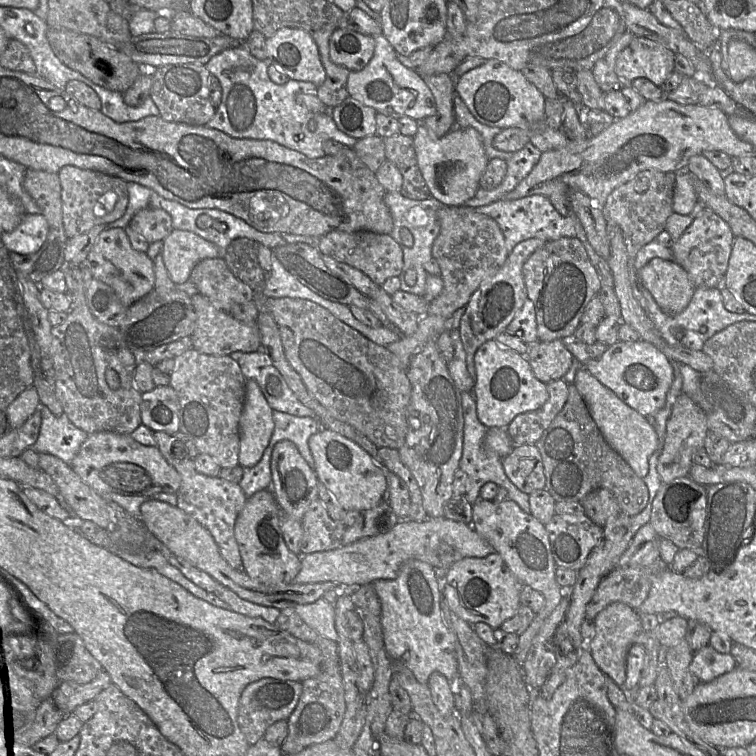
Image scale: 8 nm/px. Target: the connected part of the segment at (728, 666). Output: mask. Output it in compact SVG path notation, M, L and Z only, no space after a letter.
M706 645L694 652L689 669L698 682L706 683L732 671L736 666L729 653L719 653L710 645Z

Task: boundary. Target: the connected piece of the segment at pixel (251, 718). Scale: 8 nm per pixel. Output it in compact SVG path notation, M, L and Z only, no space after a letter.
M262 678L250 683L242 692L239 725L250 745L263 739L267 729L280 720L287 720L296 708L303 690L302 681Z

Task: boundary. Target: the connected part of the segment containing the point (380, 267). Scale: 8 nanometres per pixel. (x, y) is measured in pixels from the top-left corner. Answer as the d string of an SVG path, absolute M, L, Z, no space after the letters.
M333 231L318 239L317 248L322 255L331 256L360 270L379 286L391 277L398 277L403 268L403 252L390 234Z

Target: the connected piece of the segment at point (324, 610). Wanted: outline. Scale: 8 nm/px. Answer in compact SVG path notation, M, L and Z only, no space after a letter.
M324 598L295 608L300 618L320 635L338 643L338 634L335 628L335 606Z

